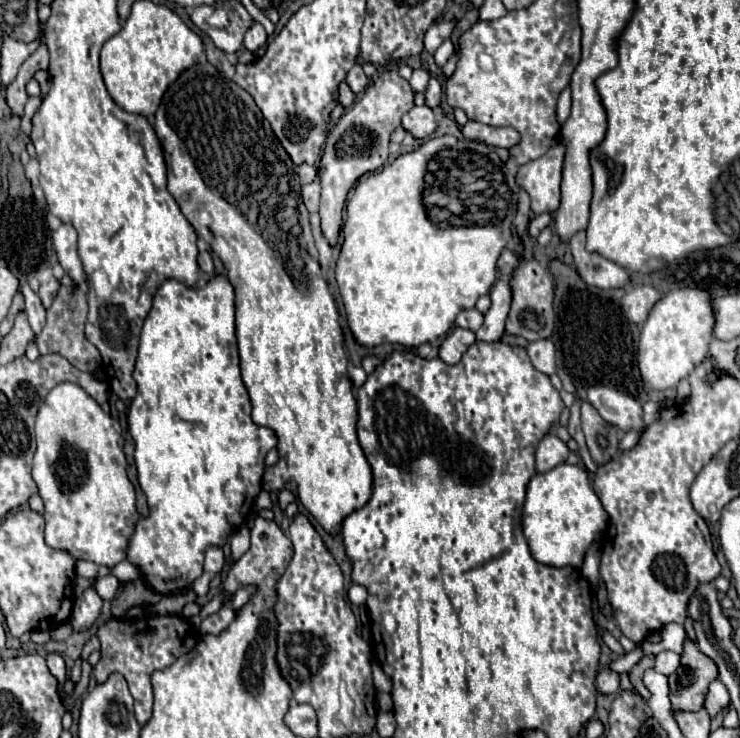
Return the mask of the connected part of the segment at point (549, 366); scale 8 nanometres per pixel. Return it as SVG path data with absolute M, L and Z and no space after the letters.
M535 340L527 348L527 354L531 358L531 364L543 372L543 374L555 374L557 372L557 350L549 340Z

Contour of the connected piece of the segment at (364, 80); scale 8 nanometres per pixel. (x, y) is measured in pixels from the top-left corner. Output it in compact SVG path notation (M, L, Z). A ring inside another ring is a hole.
M355 64L349 72L347 72L347 84L351 86L351 90L355 92L355 94L361 94L367 86L369 86L369 78L365 76L365 72L363 72L363 68L361 68L361 64Z

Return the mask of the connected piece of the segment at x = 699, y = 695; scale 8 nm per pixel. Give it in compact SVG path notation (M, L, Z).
M691 640L685 642L681 654L681 666L677 672L669 676L671 684L671 706L673 710L697 712L701 710L709 682L717 680L717 664L705 656Z

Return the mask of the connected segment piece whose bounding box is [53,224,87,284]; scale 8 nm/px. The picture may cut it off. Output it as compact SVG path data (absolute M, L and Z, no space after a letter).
M61 224L57 232L53 232L53 246L63 270L71 276L73 284L85 284L87 274L77 256L77 232L71 224Z

